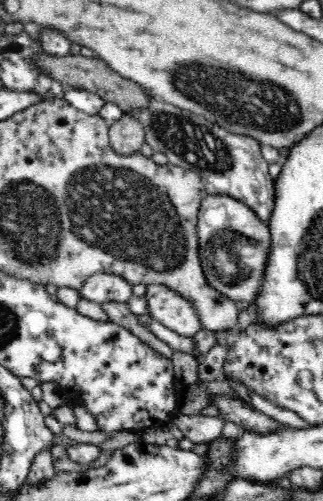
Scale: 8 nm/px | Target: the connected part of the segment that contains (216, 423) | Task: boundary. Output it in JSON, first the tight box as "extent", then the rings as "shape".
{"extent":[171,411,224,444],"shape":[[[179,411],[171,420],[182,431],[184,437],[190,441],[201,444],[218,437],[217,433],[222,431],[224,421],[219,416],[185,415]]]}

